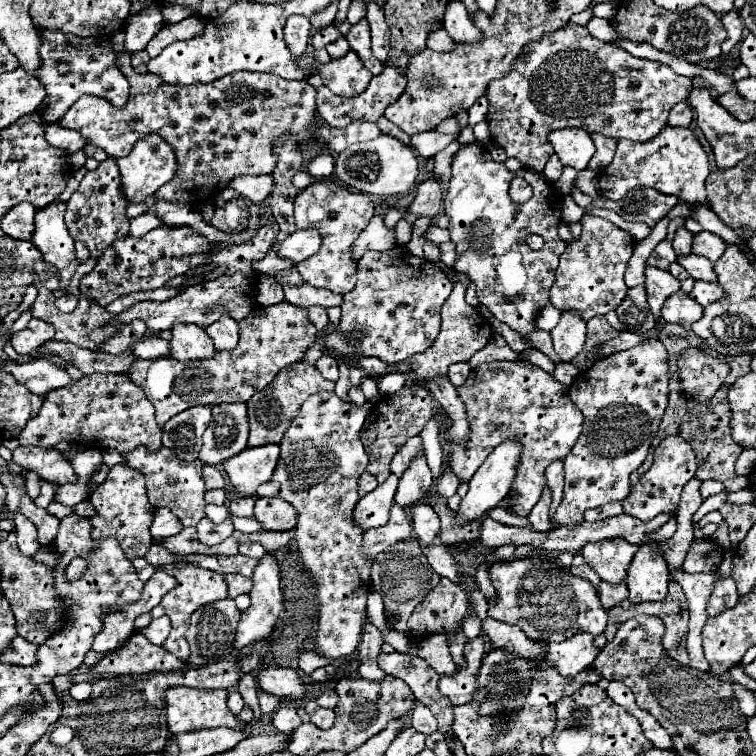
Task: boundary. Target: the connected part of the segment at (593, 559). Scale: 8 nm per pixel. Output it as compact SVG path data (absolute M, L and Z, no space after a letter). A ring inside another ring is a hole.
M601 540L587 544L581 554L605 582L623 582L627 566L631 564L633 552L637 552L637 548L639 546L625 540Z

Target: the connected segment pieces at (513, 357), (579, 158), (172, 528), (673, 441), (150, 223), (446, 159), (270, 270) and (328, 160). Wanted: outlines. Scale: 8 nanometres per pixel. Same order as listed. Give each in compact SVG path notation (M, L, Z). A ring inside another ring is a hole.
M495 334L495 336L491 338L491 342L489 342L483 350L479 350L479 352L469 360L469 366L475 368L477 364L481 364L481 362L491 362L491 360L511 360L511 362L517 362L517 360L521 360L521 356L519 356L519 352L513 352L513 350L509 348L509 344L505 342L503 336Z
M581 128L553 130L547 138L553 144L555 154L559 156L563 166L573 166L575 170L585 170L589 160L595 154L595 144L593 144L591 136Z
M157 508L155 518L151 524L151 536L153 538L169 538L183 530L183 524L177 520L177 516L169 508Z
M681 436L663 438L661 444L655 448L653 466L639 478L635 486L631 486L629 496L621 502L623 512L639 520L651 520L657 514L675 514L681 490L695 476L695 470L697 470L697 460L693 456L693 448L689 448L689 442L681 440Z
M147 212L147 214L141 214L141 216L137 216L137 218L131 220L131 230L129 230L129 234L131 234L133 238L143 238L149 230L153 230L153 228L157 228L157 226L163 226L163 222L161 222L155 214Z
M453 140L447 148L443 148L437 156L435 156L435 176L441 180L441 184L447 184L451 178L451 160L459 150L459 142Z
M273 248L269 250L269 254L267 254L263 260L259 260L259 264L253 264L253 268L255 268L259 274L269 274L269 276L275 276L275 272L279 272L279 270L283 270L283 268L289 268L289 266L293 266L293 262L279 258Z
M319 154L317 158L311 160L311 164L307 166L307 172L309 172L315 180L329 178L329 176L333 174L333 156L329 156L329 154Z

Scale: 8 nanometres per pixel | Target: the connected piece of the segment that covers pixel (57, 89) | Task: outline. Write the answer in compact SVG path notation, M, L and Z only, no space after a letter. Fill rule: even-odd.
M41 30L41 68L37 70L37 80L47 90L45 100L41 102L41 108L37 110L43 120L48 124L57 124L61 116L79 100L83 94L99 96L109 100L113 106L121 108L127 104L129 98L129 82L121 74L121 70L115 66L115 52L111 46L111 38L95 36L95 38L77 38L67 36L59 30ZM65 60L71 66L69 74L59 74L57 64Z

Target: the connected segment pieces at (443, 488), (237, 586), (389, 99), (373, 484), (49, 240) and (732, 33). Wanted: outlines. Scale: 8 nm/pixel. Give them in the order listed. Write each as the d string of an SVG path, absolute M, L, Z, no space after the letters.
M445 468L443 474L437 478L435 484L437 484L435 490L437 490L441 496L449 498L449 496L453 496L453 494L457 492L457 488L459 488L459 478L457 478L449 468Z
M227 574L225 582L229 586L229 598L237 598L239 594L249 594L253 588L253 580L241 574Z
M387 66L379 76L375 76L375 78L371 80L371 84L367 86L367 90L365 90L363 94L355 96L355 98L335 96L335 94L321 82L321 78L319 78L317 74L313 74L307 82L317 90L317 112L319 112L319 116L321 116L329 126L333 126L333 128L347 128L353 120L377 122L377 120L383 116L385 108L387 108L389 104L393 104L393 102L403 94L405 84L407 84L405 76L403 76L397 68L393 68L393 66Z
M363 472L361 476L359 476L359 496L365 496L365 494L369 494L371 490L375 490L377 488L377 480L373 474L369 474L369 472Z
M55 200L47 208L37 210L35 214L35 234L33 242L43 252L45 262L53 264L61 278L61 288L69 286L79 260L75 258L73 238L69 236L65 222L63 222L65 202Z
M733 10L733 12L723 14L721 16L721 22L723 22L725 30L727 30L727 40L721 44L721 48L723 48L725 54L729 54L741 42L741 36L743 36L743 20L737 14L737 10Z

